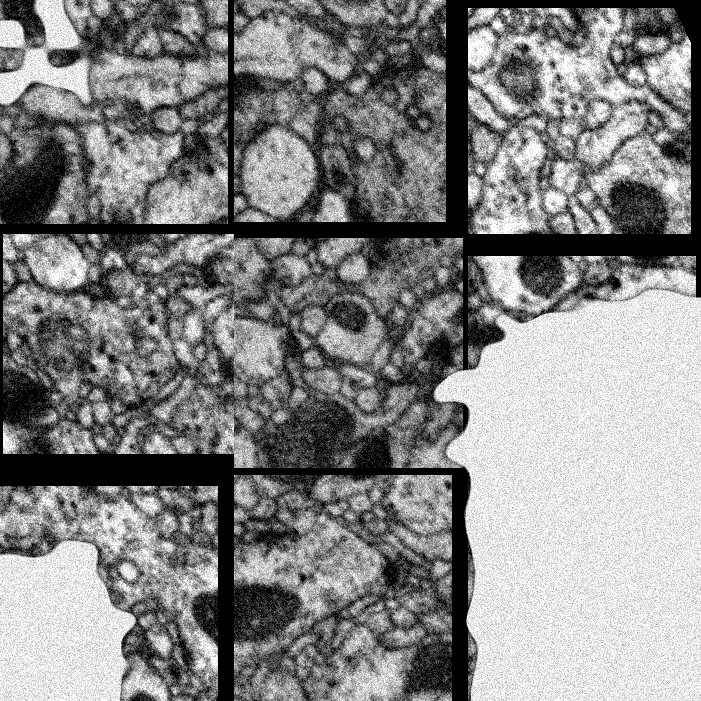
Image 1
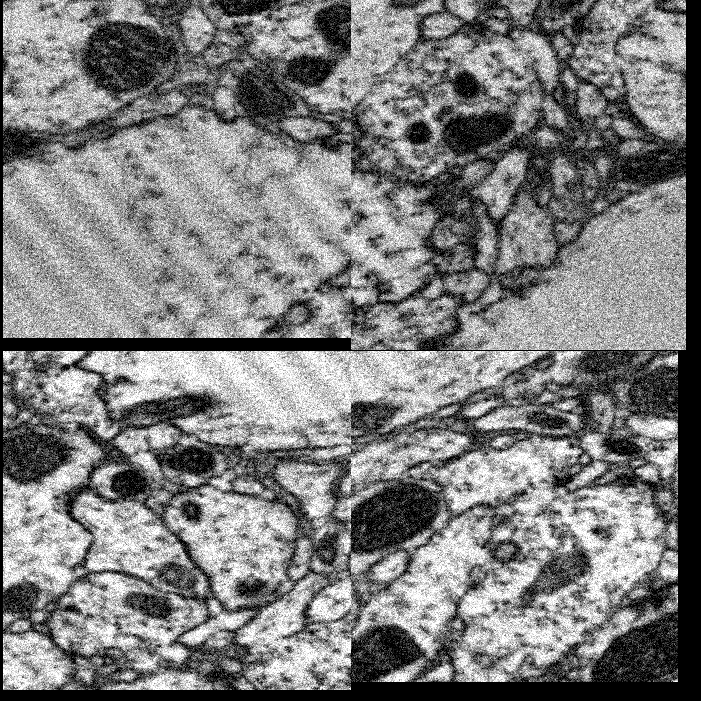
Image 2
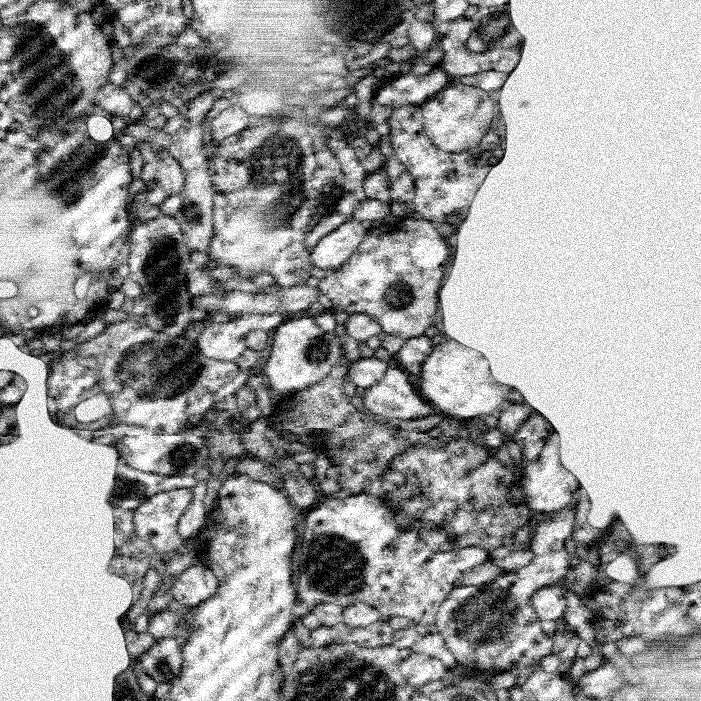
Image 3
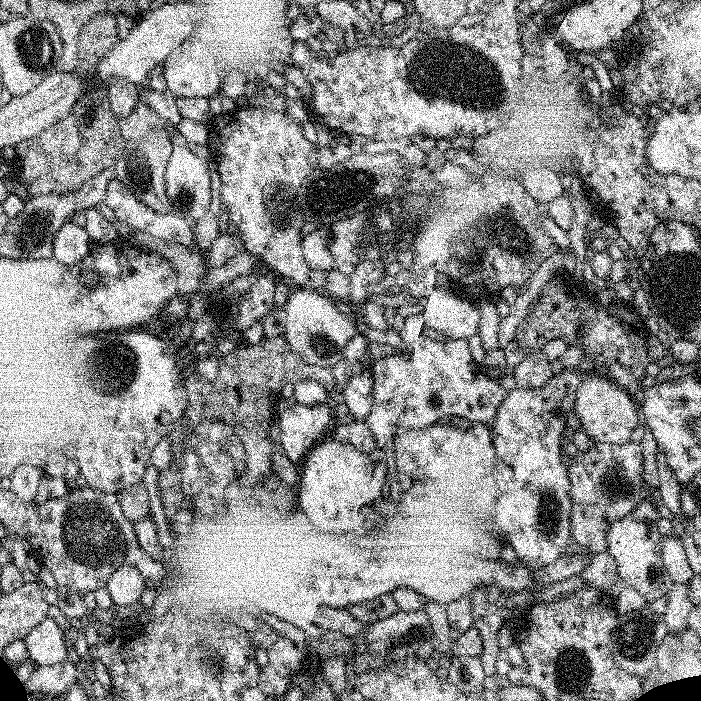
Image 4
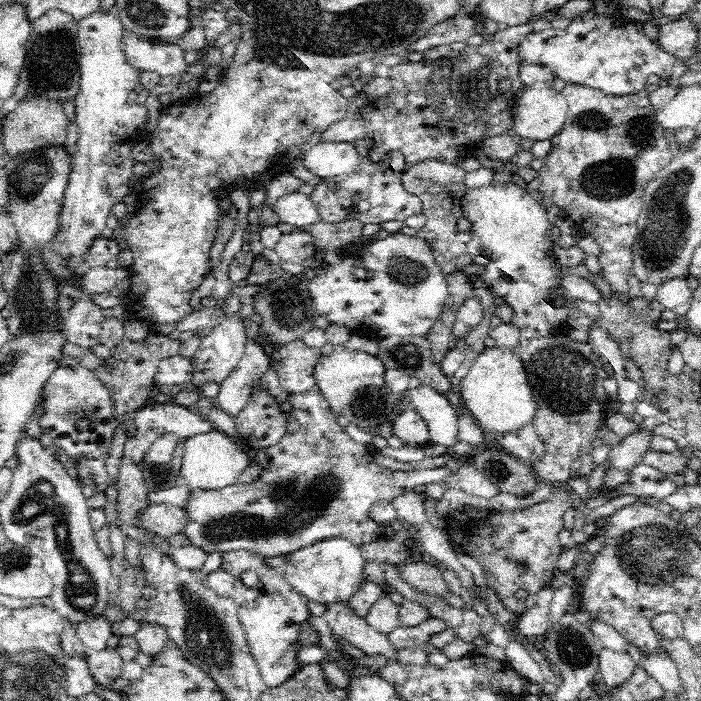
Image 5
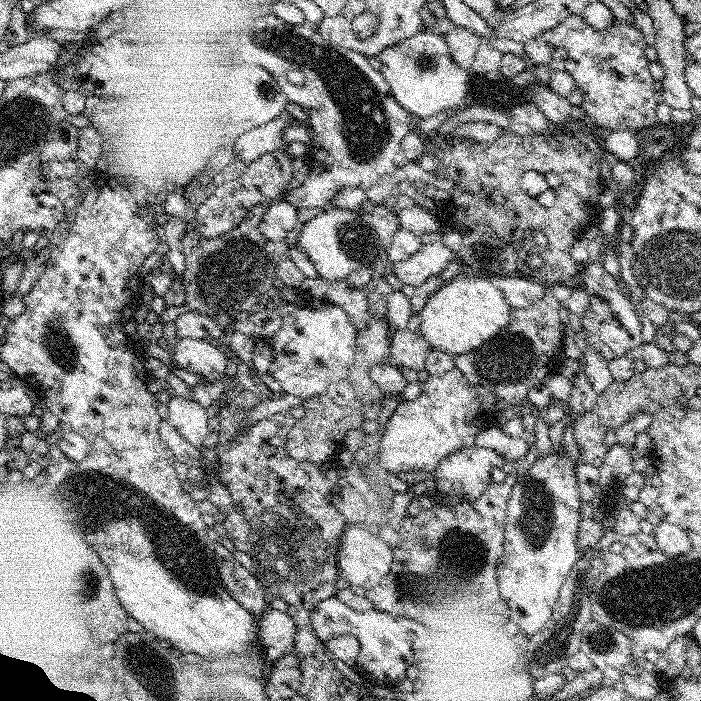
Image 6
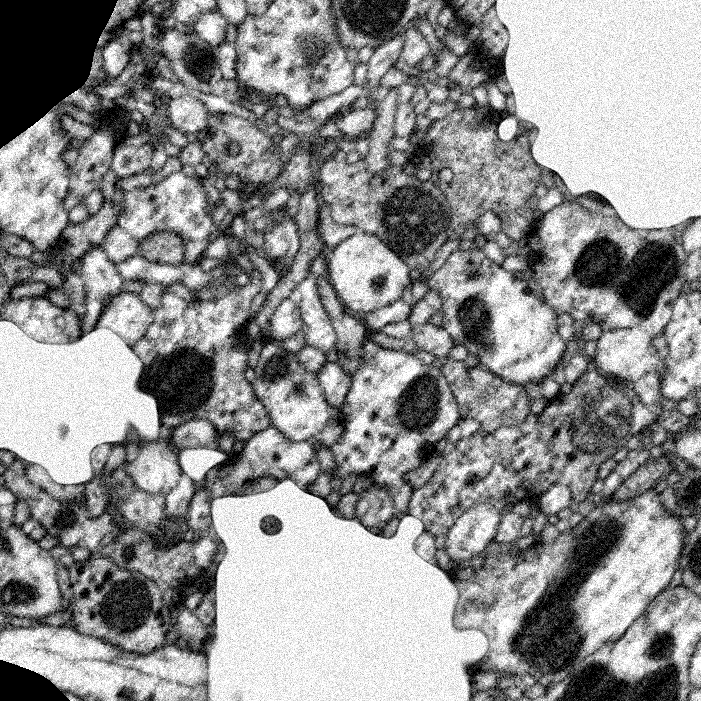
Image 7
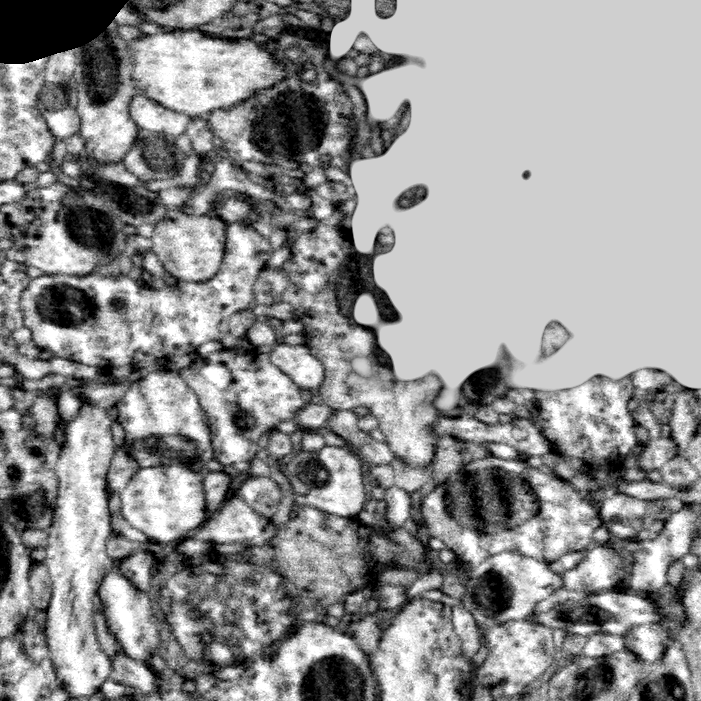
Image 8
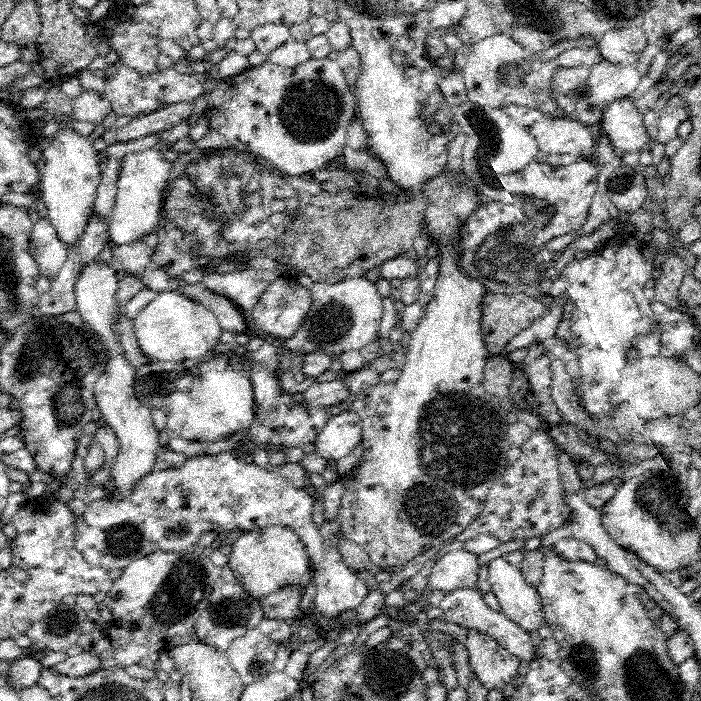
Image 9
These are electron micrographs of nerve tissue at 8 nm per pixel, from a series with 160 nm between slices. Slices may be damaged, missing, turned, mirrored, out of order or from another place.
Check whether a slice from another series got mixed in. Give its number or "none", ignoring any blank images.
2

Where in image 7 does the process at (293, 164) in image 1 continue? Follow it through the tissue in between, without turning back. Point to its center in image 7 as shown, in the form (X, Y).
(366, 271)

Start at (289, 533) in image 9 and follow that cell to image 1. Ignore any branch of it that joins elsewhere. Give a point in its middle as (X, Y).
(56, 261)

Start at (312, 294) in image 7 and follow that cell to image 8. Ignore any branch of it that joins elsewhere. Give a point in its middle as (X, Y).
(235, 522)

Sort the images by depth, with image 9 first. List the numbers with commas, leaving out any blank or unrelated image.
9, 8, 3, 4, 1, 6, 5, 7

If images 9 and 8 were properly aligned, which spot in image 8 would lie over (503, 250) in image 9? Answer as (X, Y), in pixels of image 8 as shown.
(486, 508)

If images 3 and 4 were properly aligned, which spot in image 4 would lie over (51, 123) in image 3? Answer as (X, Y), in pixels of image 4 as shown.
(495, 40)

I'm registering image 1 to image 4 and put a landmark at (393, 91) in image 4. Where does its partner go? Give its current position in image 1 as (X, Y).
(312, 580)

